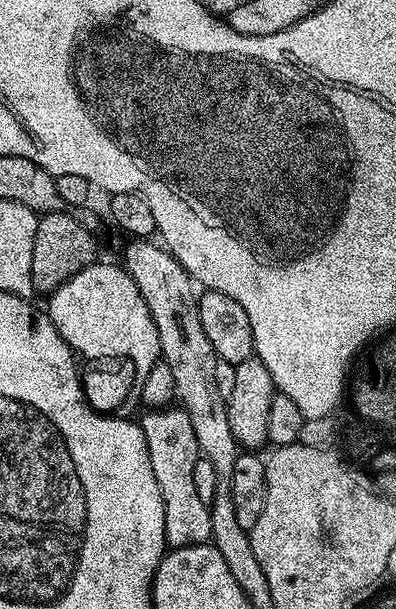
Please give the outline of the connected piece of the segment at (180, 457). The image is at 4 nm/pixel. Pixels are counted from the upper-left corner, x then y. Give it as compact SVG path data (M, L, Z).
M161 405L155 409L148 409L143 412L145 415L138 419L142 433L146 437L146 449L150 453L150 469L154 469L154 481L158 481L158 489L162 493L162 505L166 513L166 544L169 548L173 547L189 547L190 545L198 545L199 543L206 543L211 540L212 526L210 525L210 513L212 508L206 501L201 501L198 497L198 492L194 486L194 465L198 465L198 461L202 458L200 450L198 449L198 437L194 437L194 425L192 419L188 416L187 411L179 405Z

